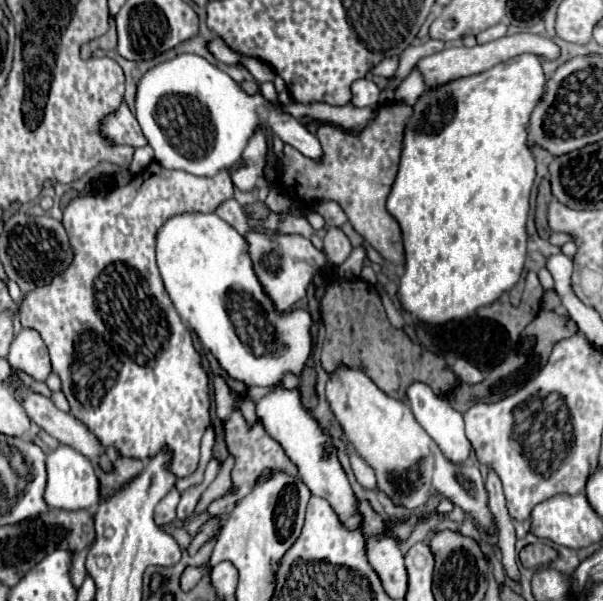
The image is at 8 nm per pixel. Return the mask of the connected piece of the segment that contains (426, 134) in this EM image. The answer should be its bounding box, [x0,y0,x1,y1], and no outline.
[387,53,547,327]

